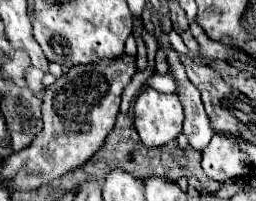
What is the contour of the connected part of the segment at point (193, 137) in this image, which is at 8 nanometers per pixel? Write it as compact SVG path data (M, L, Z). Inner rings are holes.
M170 49L168 51L168 71L174 73L178 77L178 83L180 83L180 89L178 89L178 97L184 105L184 135L190 143L192 149L196 151L204 151L208 141L212 139L214 131L210 129L208 125L208 115L206 115L206 109L204 109L204 103L200 99L200 91L190 83L190 79L186 77L186 71L180 63L180 55Z

